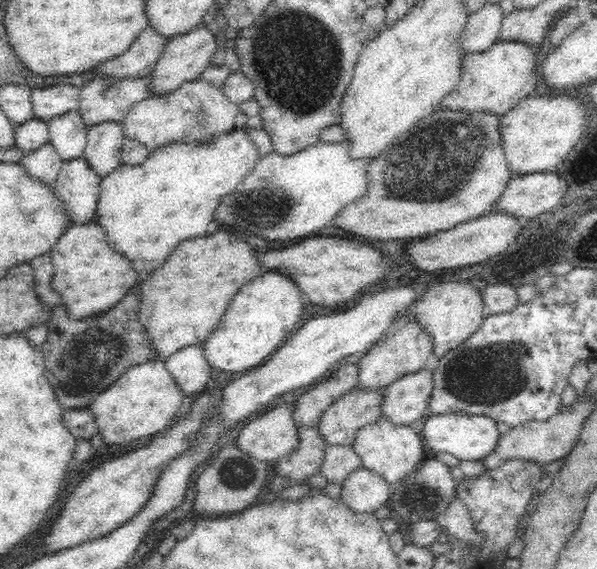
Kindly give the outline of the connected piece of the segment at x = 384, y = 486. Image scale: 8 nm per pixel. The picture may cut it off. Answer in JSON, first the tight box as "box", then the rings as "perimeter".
{"box":[341,468,391,512],"perimeter":[[[363,468],[343,481],[341,497],[355,512],[376,512],[390,505],[391,485],[384,475]]]}

